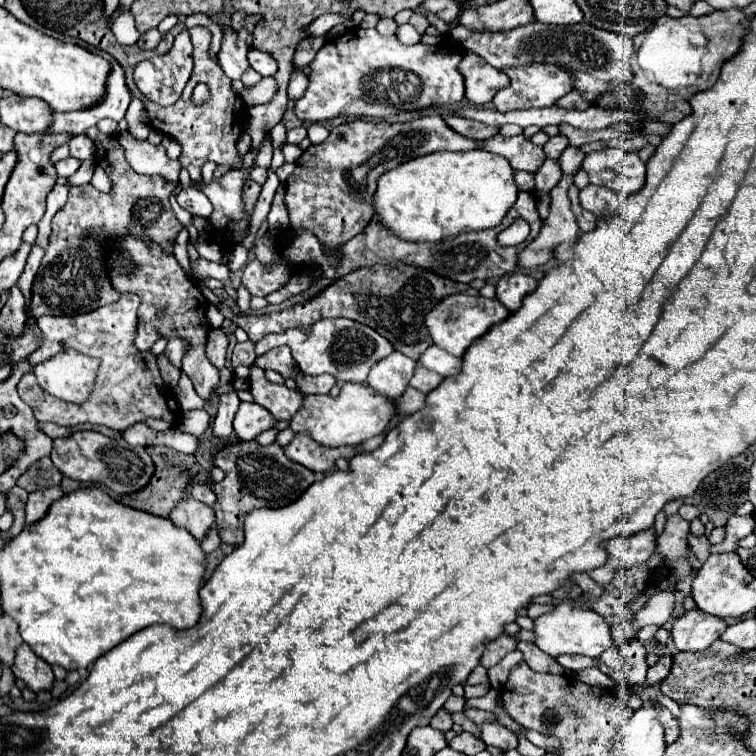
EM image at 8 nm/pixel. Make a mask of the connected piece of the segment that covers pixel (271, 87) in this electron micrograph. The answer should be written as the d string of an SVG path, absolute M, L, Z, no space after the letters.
M269 76L269 78L261 78L261 82L251 88L243 88L241 98L245 100L247 108L253 108L259 104L267 104L273 98L273 94L275 94L275 80Z

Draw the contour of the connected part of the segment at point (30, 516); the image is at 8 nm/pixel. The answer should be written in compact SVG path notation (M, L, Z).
M59 486L31 492L29 500L27 500L27 506L25 506L25 524L39 522L47 514L47 510L51 508L51 504L55 500L59 500L61 496L63 496L63 492L61 492Z

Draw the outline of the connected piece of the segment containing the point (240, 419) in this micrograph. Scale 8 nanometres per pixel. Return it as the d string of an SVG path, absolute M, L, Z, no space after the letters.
M241 402L233 418L233 432L239 440L253 440L257 434L271 426L283 430L289 426L289 422L275 422L273 416L269 416L269 412L255 402Z

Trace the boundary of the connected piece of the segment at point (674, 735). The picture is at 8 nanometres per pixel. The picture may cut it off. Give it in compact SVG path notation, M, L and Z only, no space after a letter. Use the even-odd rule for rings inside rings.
M657 704L657 712L661 712L661 724L663 724L663 728L665 728L665 740L667 740L667 744L673 744L673 742L677 742L677 738L679 738L679 722L671 716L671 712L665 708L665 706L659 706Z

